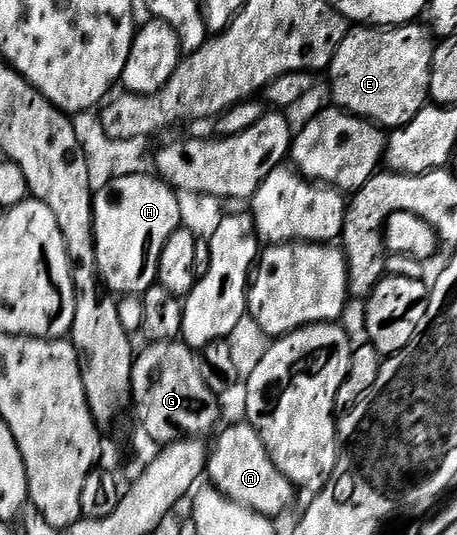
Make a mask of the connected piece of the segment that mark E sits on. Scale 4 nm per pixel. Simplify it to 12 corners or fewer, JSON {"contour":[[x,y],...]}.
{"contour":[[417,22],[346,31],[332,103],[382,129],[430,103],[434,37]]}

